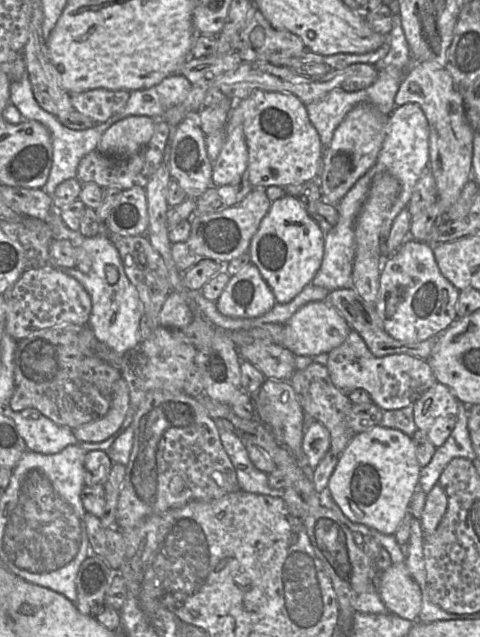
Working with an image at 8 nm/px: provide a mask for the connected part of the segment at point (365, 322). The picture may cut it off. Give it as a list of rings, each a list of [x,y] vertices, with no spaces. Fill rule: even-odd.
[[[344,288],[332,290],[325,301],[344,317],[351,329],[363,338],[368,348],[376,357],[384,357],[392,354],[408,354],[427,361],[436,343],[437,337],[432,337],[422,342],[404,342],[394,339],[384,330],[383,322],[376,312],[374,304],[366,302],[355,289]]]

